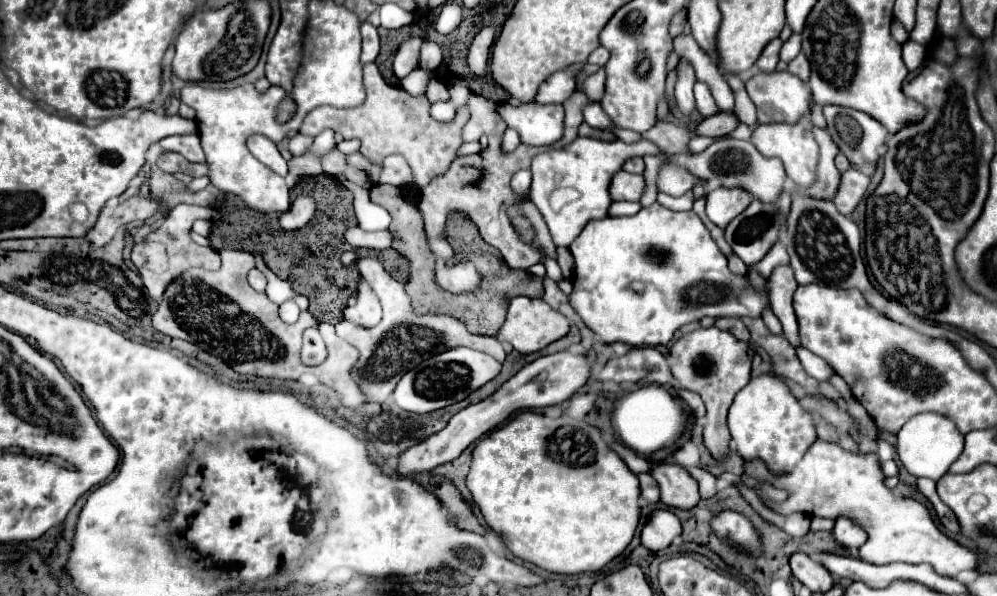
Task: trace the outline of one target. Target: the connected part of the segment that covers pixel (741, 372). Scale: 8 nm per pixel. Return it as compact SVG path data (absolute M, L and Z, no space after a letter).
M715 326L711 328L697 328L685 336L681 336L671 346L671 372L679 380L681 388L697 392L705 406L705 428L703 428L703 440L709 452L717 462L721 462L729 452L729 428L727 428L727 414L729 406L733 404L735 394L749 384L751 378L751 360L753 352L747 342L737 340L733 334L719 330Z

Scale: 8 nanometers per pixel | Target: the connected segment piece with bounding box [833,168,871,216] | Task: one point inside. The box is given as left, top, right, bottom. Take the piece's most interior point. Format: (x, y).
(853, 183)

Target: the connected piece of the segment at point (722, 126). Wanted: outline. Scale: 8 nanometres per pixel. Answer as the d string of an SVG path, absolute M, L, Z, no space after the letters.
M719 112L713 114L709 118L705 118L699 126L697 126L697 134L699 136L711 136L711 138L721 138L731 134L735 128L739 126L739 120L733 112Z

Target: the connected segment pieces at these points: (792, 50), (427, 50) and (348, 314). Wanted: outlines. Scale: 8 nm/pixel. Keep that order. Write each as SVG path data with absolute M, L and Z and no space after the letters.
M793 34L793 36L783 44L783 48L781 48L781 60L789 64L799 52L801 52L801 36L799 36L799 34Z
M423 42L421 46L421 68L427 72L433 72L441 62L441 48L433 42Z
M365 280L359 282L357 304L343 310L343 318L359 326L375 326L381 320L381 304Z

